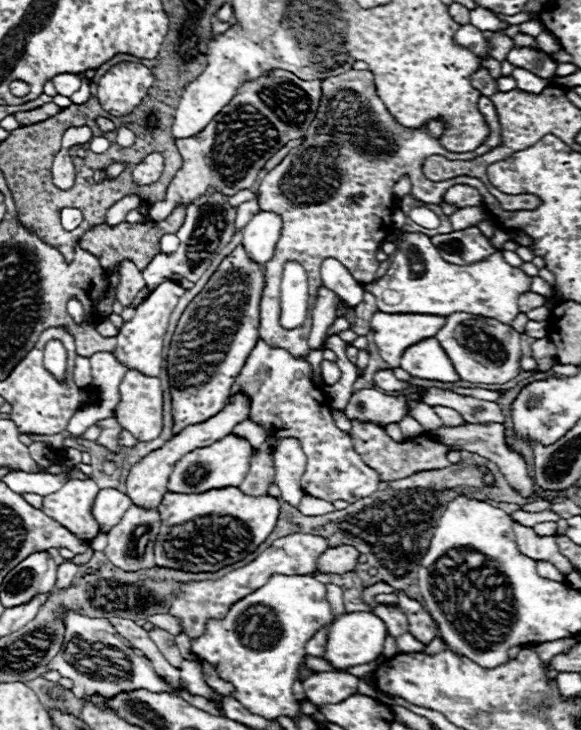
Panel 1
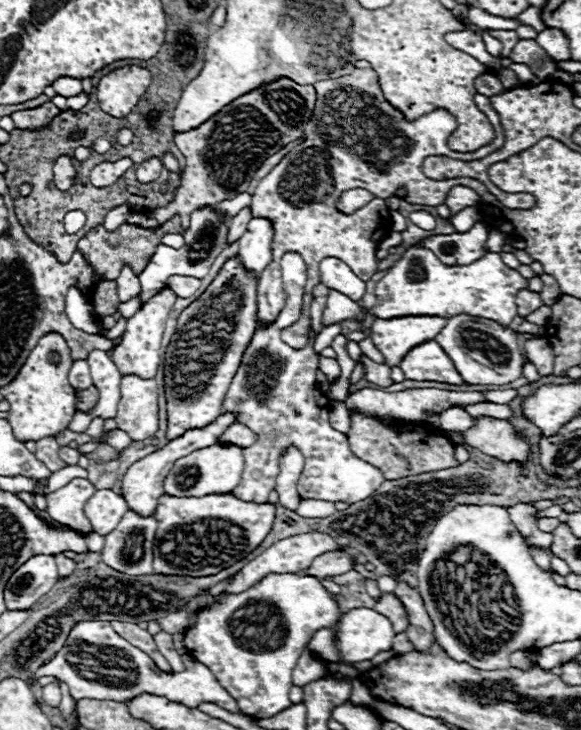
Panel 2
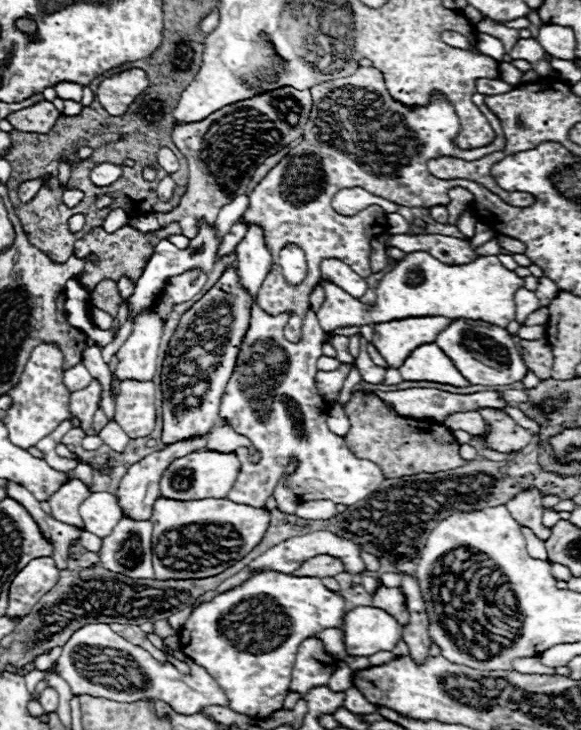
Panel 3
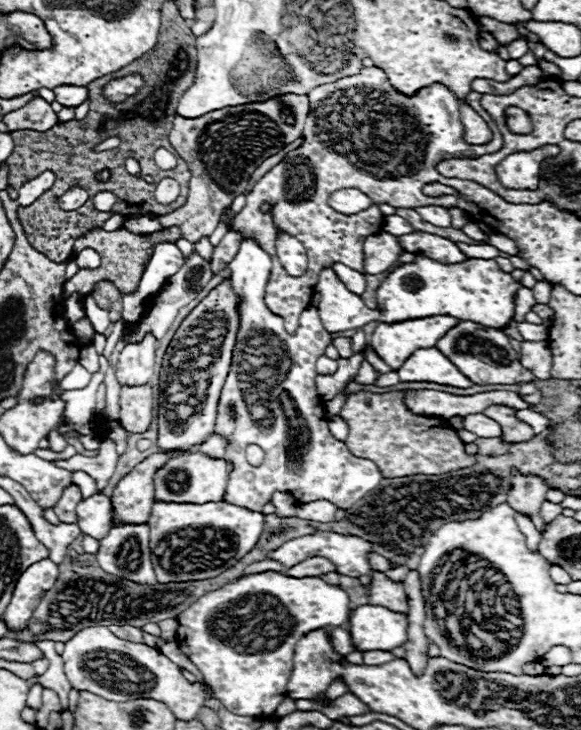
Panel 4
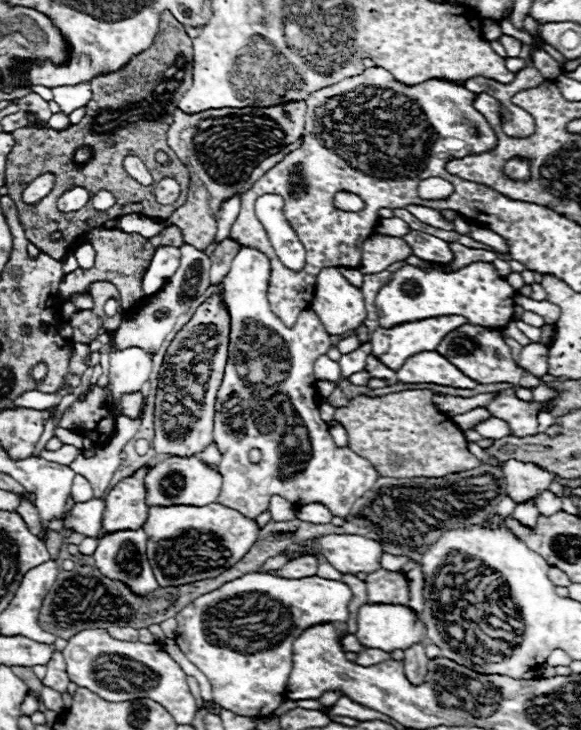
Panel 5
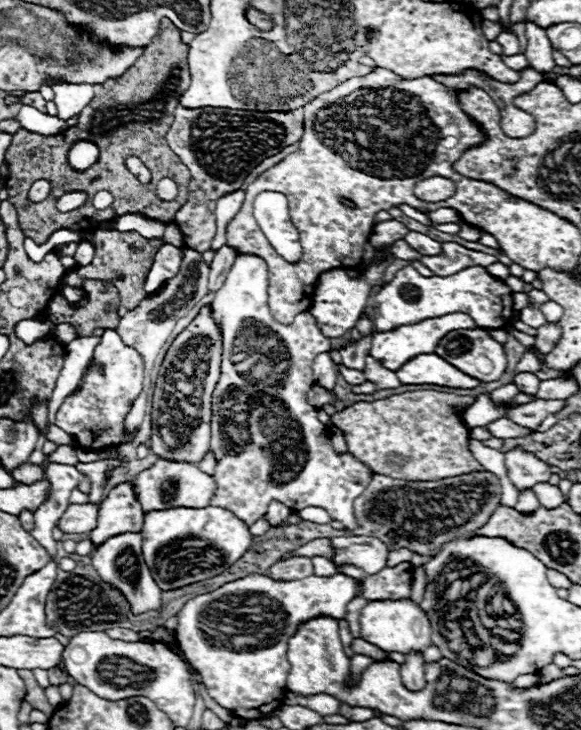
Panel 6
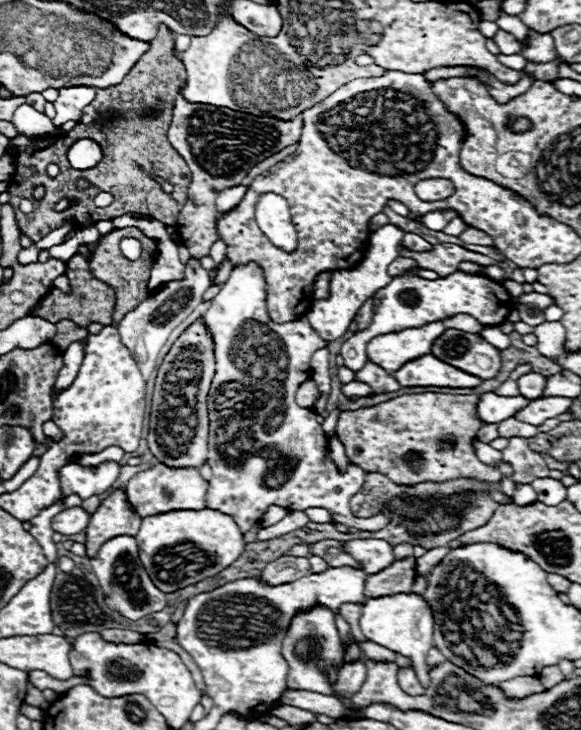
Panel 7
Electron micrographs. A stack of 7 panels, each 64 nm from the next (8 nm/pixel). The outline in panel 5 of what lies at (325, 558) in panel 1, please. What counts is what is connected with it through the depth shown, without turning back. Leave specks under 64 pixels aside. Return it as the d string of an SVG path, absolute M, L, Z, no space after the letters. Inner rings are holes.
M302 556L286 562L280 570L274 570L274 574L282 578L306 578L316 574L316 564L318 564L316 556Z

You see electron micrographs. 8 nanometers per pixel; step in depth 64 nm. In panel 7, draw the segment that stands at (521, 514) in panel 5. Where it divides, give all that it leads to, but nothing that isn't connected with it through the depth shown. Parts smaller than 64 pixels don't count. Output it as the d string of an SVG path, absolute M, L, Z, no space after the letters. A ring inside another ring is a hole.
M516 484L514 502L516 502L518 506L526 506L528 502L536 502L536 492L532 490L530 484Z

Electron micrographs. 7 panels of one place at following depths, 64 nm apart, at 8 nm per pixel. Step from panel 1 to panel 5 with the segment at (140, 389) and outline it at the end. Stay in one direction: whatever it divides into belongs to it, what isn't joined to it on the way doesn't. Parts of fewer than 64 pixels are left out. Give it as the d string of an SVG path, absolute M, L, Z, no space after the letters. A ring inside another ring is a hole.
M136 392L136 394L124 394L124 398L122 398L124 416L136 418L136 416L140 414L140 406L142 406L142 396L140 396L140 392Z

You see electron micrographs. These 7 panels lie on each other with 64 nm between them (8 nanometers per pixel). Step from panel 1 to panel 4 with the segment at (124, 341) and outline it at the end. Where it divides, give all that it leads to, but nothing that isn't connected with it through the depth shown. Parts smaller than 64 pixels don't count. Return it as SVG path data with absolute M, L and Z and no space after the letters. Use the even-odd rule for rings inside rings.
M144 338L140 344L128 344L116 364L116 380L120 386L142 386L148 384L154 372L154 356L156 356L156 340Z

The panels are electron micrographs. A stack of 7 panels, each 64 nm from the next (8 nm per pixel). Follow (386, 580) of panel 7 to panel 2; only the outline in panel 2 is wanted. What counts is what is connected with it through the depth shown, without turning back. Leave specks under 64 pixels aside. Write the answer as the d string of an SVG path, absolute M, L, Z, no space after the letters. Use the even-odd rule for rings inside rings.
M392 592L382 594L376 600L374 610L380 610L380 614L384 614L386 618L390 618L394 622L392 626L394 626L396 632L404 632L408 628L408 614L406 614L402 602L396 598L396 594L392 594Z

